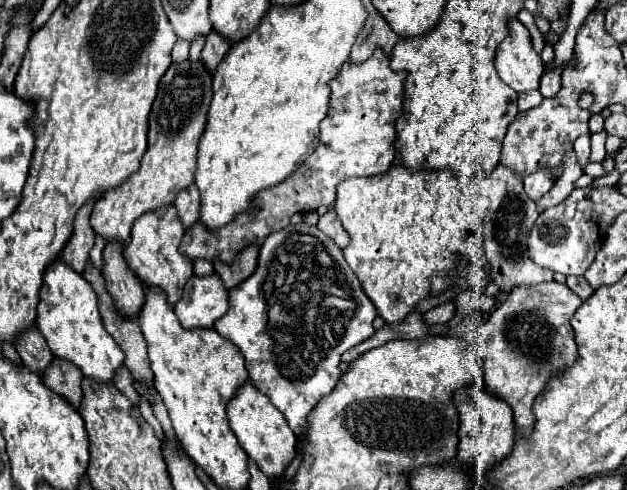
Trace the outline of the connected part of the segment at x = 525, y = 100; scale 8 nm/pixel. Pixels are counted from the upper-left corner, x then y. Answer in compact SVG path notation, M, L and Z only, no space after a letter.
M531 90L531 94L521 94L521 96L519 96L517 108L519 108L519 112L525 112L525 110L537 106L541 100L543 100L541 92L539 92L539 90Z

